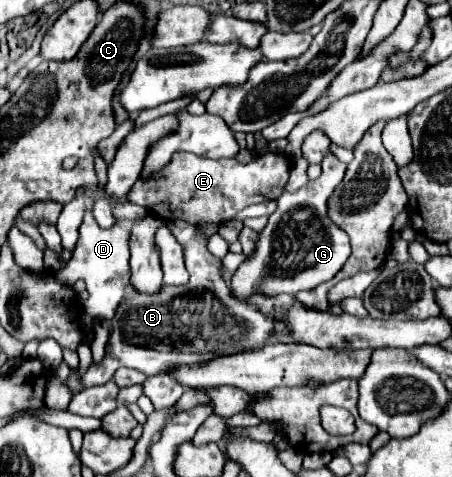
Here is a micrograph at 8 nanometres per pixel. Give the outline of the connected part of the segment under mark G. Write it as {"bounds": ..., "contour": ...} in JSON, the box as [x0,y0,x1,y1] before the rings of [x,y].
{"bounds":[232,153,350,299],"contour":[[[332,153],[322,161],[322,175],[314,181],[308,181],[298,191],[282,191],[276,199],[276,211],[270,215],[268,225],[260,233],[256,253],[240,267],[232,277],[234,293],[244,299],[252,291],[266,295],[290,293],[314,289],[320,283],[330,281],[350,257],[350,239],[348,235],[328,219],[328,199],[338,183],[344,179],[346,165],[338,161]]]}

